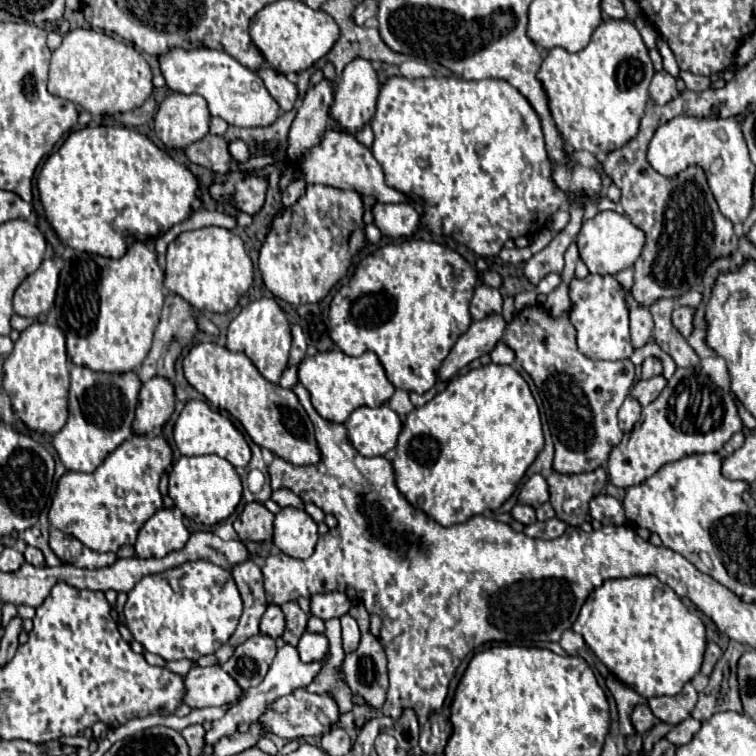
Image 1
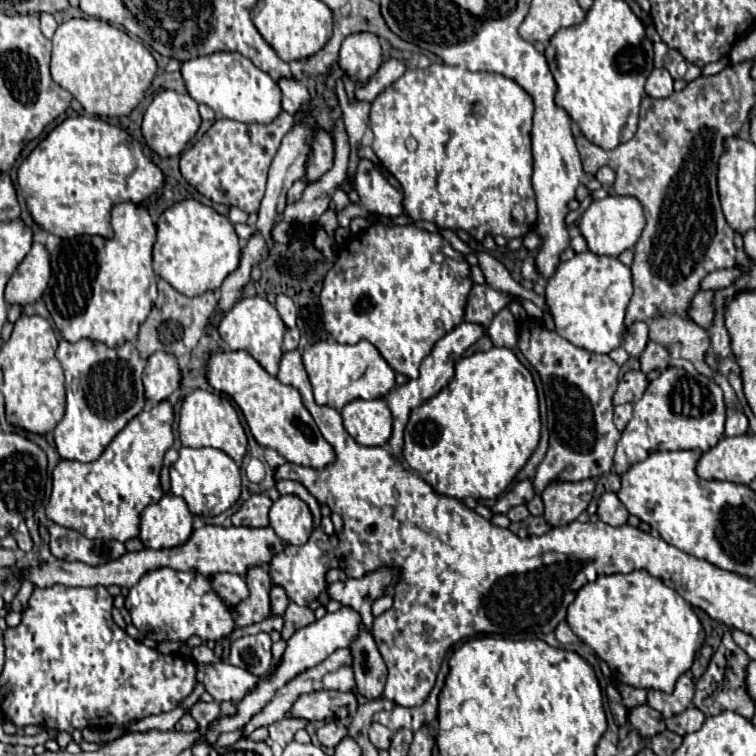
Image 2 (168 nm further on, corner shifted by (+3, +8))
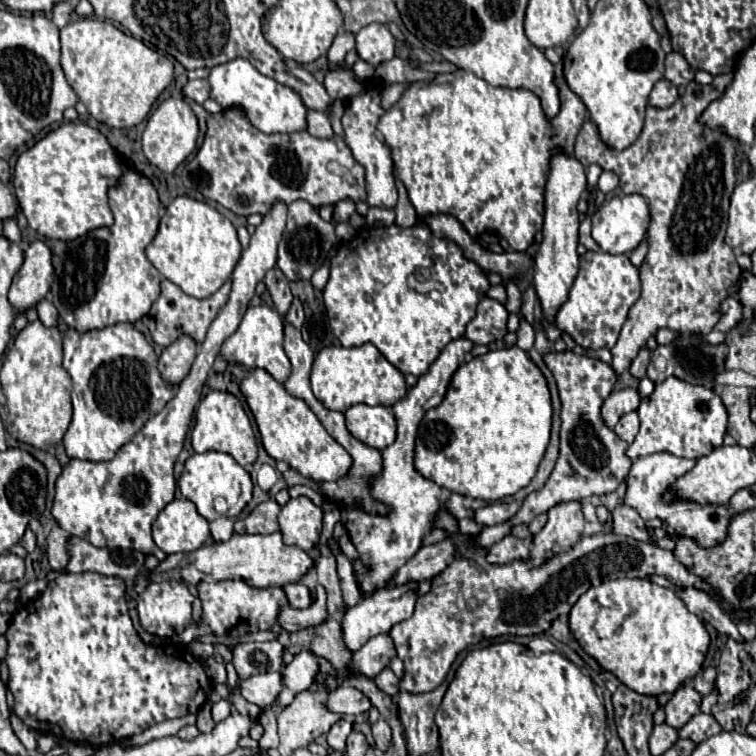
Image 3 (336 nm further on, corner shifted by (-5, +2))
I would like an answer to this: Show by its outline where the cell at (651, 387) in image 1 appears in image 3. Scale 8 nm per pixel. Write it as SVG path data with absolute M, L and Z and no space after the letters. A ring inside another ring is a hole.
M621 389L621 391L613 391L607 399L605 405L601 405L601 417L605 421L605 425L609 429L613 429L617 425L617 421L621 419L621 415L635 411L639 407L639 395L635 389Z

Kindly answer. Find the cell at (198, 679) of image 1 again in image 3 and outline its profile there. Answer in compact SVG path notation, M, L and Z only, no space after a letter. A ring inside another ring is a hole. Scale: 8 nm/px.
M263 673L263 675L253 675L249 679L241 679L239 683L241 695L249 701L259 705L261 709L271 707L275 699L279 697L283 689L283 677L281 673Z

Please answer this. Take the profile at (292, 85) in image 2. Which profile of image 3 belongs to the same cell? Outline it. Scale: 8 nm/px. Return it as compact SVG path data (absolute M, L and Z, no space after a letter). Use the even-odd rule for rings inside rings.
M309 109L309 113L307 113L307 123L309 123L307 131L309 131L313 137L319 137L319 139L329 139L329 137L333 137L331 121L329 121L329 117L327 117L325 113Z

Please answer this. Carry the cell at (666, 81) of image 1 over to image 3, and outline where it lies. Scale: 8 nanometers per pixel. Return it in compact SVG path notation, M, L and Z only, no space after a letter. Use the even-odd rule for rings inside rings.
M661 79L661 81L657 81L657 85L653 87L653 91L649 95L649 105L665 109L665 107L673 105L675 99L677 99L677 87L671 81Z

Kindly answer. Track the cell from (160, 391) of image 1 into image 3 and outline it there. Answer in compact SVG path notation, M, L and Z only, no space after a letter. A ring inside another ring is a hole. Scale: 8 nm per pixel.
M183 335L177 341L173 341L169 347L165 347L165 351L159 357L159 369L163 379L171 385L181 383L181 379L189 373L195 355L197 355L197 343L193 341L193 337Z

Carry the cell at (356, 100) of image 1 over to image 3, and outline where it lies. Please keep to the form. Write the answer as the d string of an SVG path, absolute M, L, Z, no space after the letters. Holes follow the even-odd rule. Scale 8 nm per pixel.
M371 23L357 33L357 53L363 61L377 67L395 57L395 37L387 25Z

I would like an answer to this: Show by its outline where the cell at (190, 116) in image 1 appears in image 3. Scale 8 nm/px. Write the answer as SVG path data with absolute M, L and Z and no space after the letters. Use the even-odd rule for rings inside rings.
M169 97L151 113L147 121L147 127L141 139L143 153L149 159L149 163L159 167L163 173L173 173L195 151L197 135L199 135L197 117L191 111L191 107L179 97Z

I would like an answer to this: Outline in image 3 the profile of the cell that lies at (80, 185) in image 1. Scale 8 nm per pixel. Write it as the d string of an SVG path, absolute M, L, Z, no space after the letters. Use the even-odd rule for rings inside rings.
M63 123L17 157L13 193L37 233L71 241L91 229L113 225L107 189L121 173L123 165L105 135L85 123Z

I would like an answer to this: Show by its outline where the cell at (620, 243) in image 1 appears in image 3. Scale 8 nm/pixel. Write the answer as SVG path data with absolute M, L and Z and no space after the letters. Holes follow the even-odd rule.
M615 195L605 205L601 205L593 215L593 239L605 253L631 253L647 235L649 227L649 207L641 195Z

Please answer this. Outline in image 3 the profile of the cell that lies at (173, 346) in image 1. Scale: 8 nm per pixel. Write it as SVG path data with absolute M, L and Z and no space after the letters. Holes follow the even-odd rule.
M163 277L161 279L161 295L151 305L149 315L147 315L147 327L149 327L149 333L151 333L153 343L157 343L161 347L167 347L175 339L179 339L181 335L187 333L187 335L191 335L201 345L203 339L205 339L205 333L207 333L207 329L211 325L211 321L219 315L219 311L227 303L229 291L231 291L231 279L217 293L213 293L213 295L205 297L205 299L197 299L197 297L189 297L177 285L173 285L169 279Z

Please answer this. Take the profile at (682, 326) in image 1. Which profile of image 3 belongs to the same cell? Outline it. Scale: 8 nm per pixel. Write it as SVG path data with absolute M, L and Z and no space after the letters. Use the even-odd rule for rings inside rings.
M729 297L729 299L725 299L723 305L721 305L721 321L717 323L715 329L727 333L727 331L733 329L741 319L743 319L743 305L741 305L741 301Z

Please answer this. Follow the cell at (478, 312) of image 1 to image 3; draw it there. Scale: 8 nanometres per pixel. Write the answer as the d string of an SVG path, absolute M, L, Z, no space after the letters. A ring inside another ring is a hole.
M481 299L477 307L477 315L469 321L465 337L475 345L489 345L507 335L507 309L495 299Z

